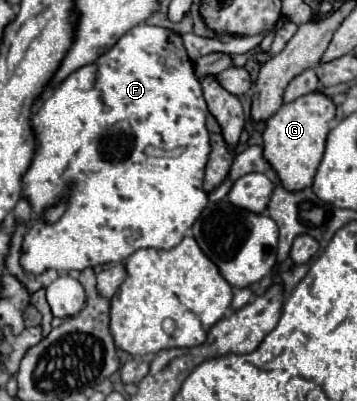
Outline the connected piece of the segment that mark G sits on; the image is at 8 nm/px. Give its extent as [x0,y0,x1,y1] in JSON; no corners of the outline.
[262,91,336,191]

